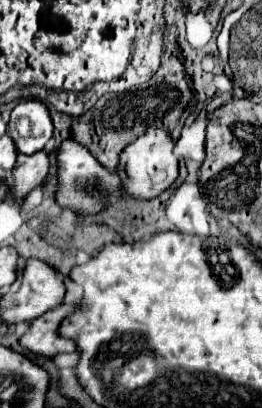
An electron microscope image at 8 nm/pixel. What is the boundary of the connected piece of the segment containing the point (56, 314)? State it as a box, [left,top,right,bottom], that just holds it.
[18,304,74,358]

